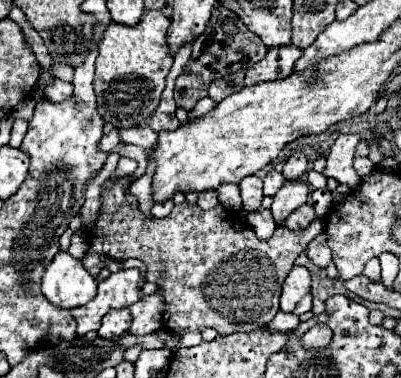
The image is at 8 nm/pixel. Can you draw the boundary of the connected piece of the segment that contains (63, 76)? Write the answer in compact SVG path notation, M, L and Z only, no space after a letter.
M53 62L53 73L55 76L63 81L72 82L74 76L74 69L58 62Z

